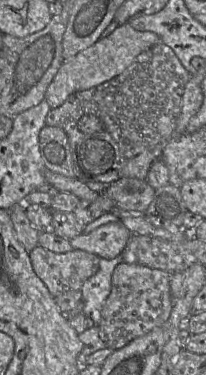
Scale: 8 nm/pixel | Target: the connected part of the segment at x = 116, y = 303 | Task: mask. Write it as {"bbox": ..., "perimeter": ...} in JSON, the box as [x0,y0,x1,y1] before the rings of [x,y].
{"bbox":[98,262,173,350],"perimeter":[[[122,262],[115,267],[112,274],[111,291],[102,308],[101,321],[98,325],[100,338],[108,347],[119,350],[154,328],[161,327],[167,321],[173,306],[170,292],[171,276],[169,272],[138,264]]]}

